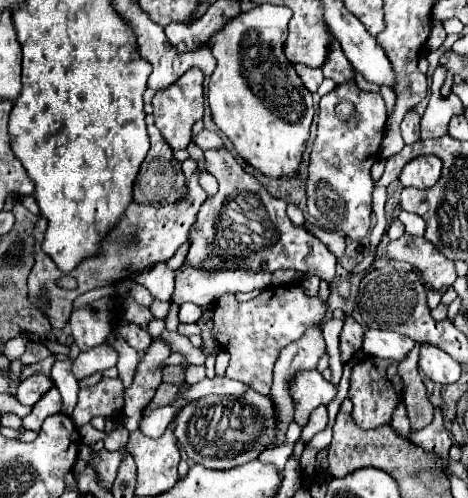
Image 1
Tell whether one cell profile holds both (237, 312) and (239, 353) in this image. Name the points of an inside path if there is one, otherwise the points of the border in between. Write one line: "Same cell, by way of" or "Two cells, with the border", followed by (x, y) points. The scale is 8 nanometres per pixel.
Same cell, by way of (240, 333)

